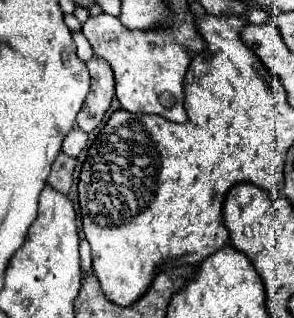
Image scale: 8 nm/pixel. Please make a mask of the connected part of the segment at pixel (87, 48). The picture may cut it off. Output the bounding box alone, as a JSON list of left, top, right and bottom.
[73,32,93,62]

